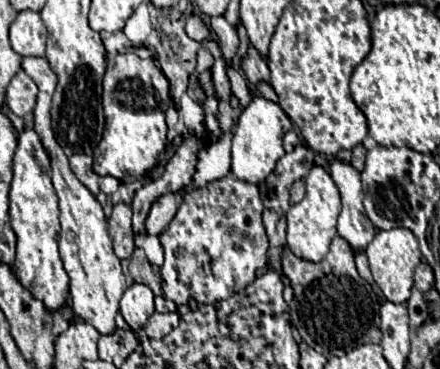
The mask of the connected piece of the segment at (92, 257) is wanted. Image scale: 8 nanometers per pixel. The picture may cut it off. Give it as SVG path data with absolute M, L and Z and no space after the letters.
M23 58L21 68L39 86L37 106L35 106L35 132L41 136L41 142L49 152L51 168L53 168L53 186L59 196L59 208L61 208L59 252L61 252L61 260L65 264L65 270L69 274L71 306L83 322L95 326L101 334L111 334L115 330L115 314L119 310L119 300L121 300L121 294L125 292L125 276L121 272L119 258L113 252L113 244L111 244L111 238L107 232L105 214L103 214L97 198L75 178L75 174L69 168L67 156L63 154L61 146L53 138L49 108L51 108L51 98L55 92L57 76L51 72L49 62L45 58Z

